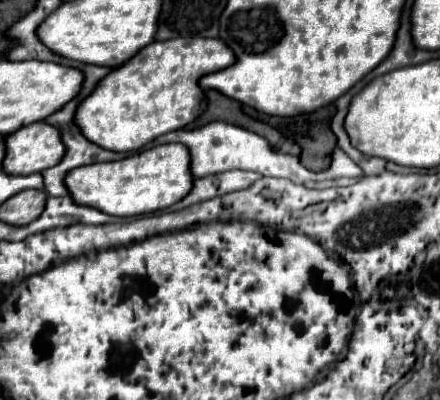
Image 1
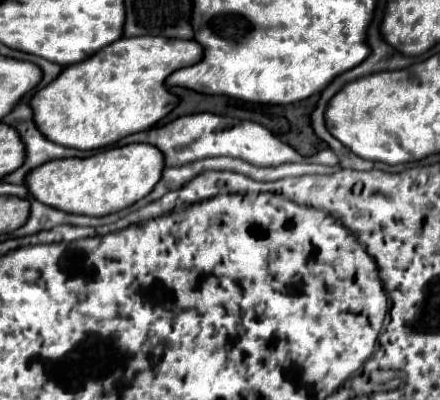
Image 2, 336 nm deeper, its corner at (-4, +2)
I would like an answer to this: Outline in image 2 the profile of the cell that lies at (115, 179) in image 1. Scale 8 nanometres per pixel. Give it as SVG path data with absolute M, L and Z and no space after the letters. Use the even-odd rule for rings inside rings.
M130 143L86 159L68 157L48 161L26 175L26 187L44 205L54 205L66 213L102 217L146 197L160 181L162 169L162 153L158 153L158 149L144 143Z

